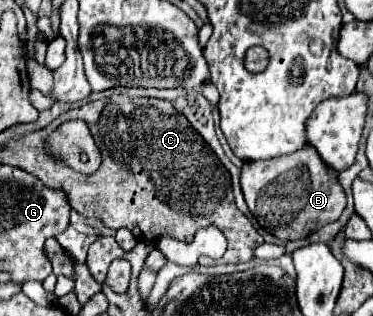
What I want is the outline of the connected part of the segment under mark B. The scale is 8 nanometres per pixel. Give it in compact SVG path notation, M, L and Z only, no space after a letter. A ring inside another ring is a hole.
M312 145L268 161L246 161L240 183L250 213L268 233L282 241L308 237L326 223L334 223L346 207L338 171L332 171Z

